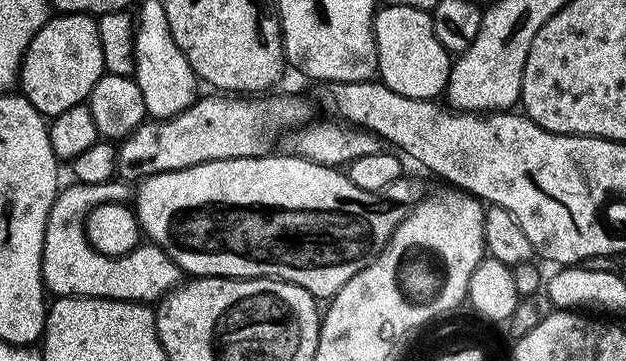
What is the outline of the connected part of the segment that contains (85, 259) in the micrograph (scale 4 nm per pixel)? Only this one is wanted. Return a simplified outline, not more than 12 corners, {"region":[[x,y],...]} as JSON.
{"region":[[120,179],[63,186],[45,224],[42,281],[59,297],[157,303],[184,274],[139,243],[100,255],[86,221],[127,202]]}

